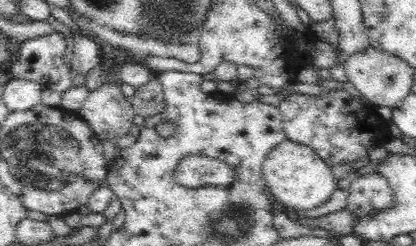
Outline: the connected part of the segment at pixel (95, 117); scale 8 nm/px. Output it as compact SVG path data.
M107 83L91 90L83 105L79 107L76 114L91 128L93 135L101 142L101 154L109 161L117 154L117 139L135 131L133 123L134 112L131 99L123 96L118 83Z

